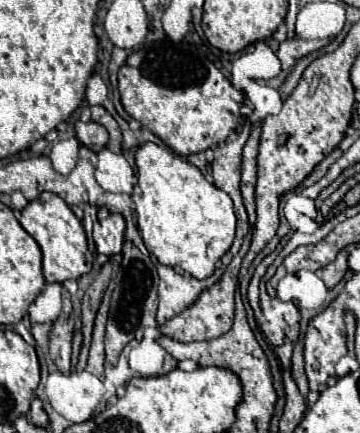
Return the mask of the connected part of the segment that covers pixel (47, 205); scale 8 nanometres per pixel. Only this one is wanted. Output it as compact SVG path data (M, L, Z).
M42 193L22 209L20 225L36 239L42 249L42 269L48 283L62 283L66 279L78 279L92 269L92 253L88 251L86 233L80 219L72 209L54 193Z

